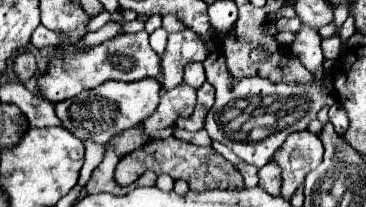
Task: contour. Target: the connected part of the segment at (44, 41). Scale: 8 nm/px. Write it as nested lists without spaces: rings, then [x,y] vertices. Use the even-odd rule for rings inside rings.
[[[40,25],[40,29],[34,31],[30,43],[38,49],[40,47],[54,47],[54,45],[58,45],[58,35],[54,31],[48,31],[44,25]]]

